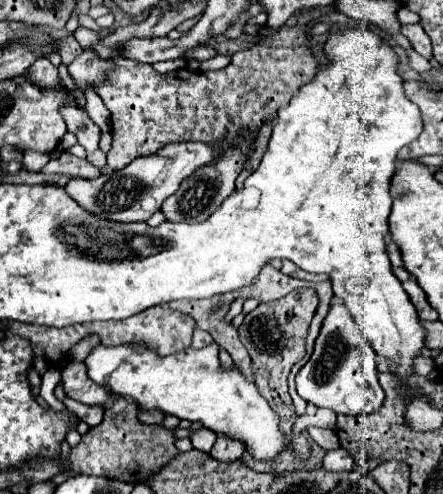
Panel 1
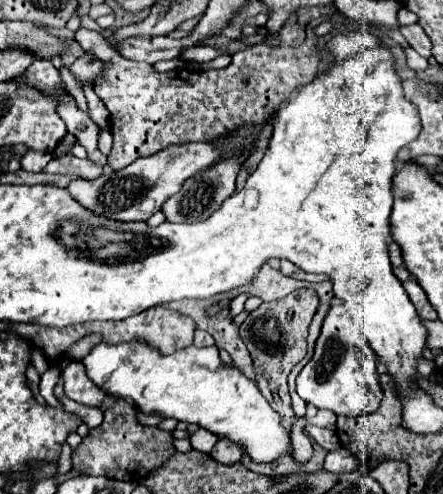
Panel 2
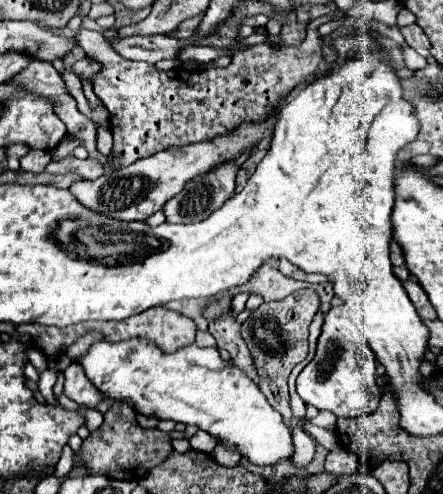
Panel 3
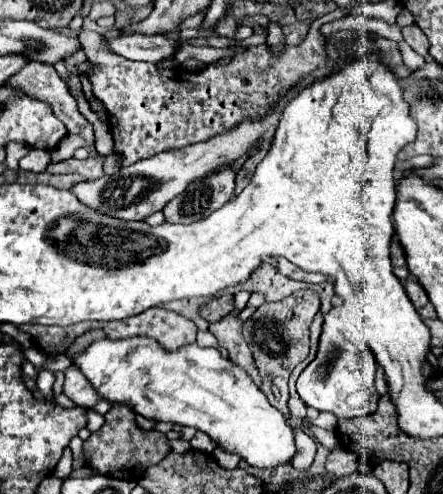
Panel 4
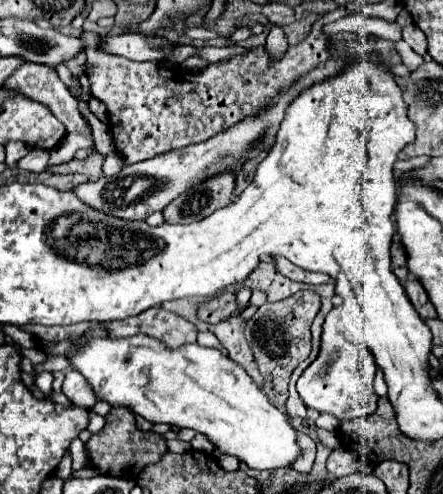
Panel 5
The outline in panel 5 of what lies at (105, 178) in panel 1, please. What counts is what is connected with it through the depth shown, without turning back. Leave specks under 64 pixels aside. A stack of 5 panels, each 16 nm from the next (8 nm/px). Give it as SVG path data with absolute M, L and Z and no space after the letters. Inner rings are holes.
M350 58L328 60L322 68L316 68L316 72L310 72L304 80L298 80L296 84L292 84L292 88L288 88L288 92L282 92L280 100L276 100L276 104L272 104L272 108L268 108L268 112L264 112L264 116L256 116L256 120L242 120L240 124L236 124L236 128L228 128L228 132L216 134L214 138L210 138L206 142L190 144L190 146L184 146L178 150L158 154L150 160L142 160L142 162L130 164L130 166L124 166L118 172L118 176L112 176L112 178L102 176L94 182L78 184L72 192L86 206L100 210L104 214L110 214L110 216L116 216L122 220L146 220L150 214L164 210L164 206L170 204L176 196L180 196L180 192L184 192L188 188L188 184L202 180L204 176L222 172L222 170L240 170L246 160L254 158L262 150L264 136L266 136L266 142L272 146L276 128L278 128L280 120L284 118L284 108L292 102L292 98L296 98L310 84L316 84L324 78L334 76L348 60Z

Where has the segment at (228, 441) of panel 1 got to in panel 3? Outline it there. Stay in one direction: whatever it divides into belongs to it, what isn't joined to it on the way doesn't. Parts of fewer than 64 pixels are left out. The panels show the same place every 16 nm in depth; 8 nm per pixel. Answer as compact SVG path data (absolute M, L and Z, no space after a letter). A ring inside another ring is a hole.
M218 442L216 448L212 450L212 458L218 458L218 462L224 466L232 466L232 464L240 462L240 452L236 448L226 446L224 442Z

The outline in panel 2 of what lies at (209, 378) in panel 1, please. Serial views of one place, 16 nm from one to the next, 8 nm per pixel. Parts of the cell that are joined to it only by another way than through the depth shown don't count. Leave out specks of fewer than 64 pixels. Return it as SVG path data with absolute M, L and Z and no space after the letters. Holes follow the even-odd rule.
M128 342L116 346L98 344L82 362L86 366L88 378L104 388L110 396L132 400L142 412L160 412L164 418L172 416L176 420L200 424L216 436L242 444L244 452L250 454L250 458L256 462L274 462L278 456L290 452L290 438L288 432L280 426L280 416L270 408L268 400L260 394L252 380L248 380L238 368L222 366L216 344L204 348L188 346L170 356L160 356L158 350L146 346L144 342Z

